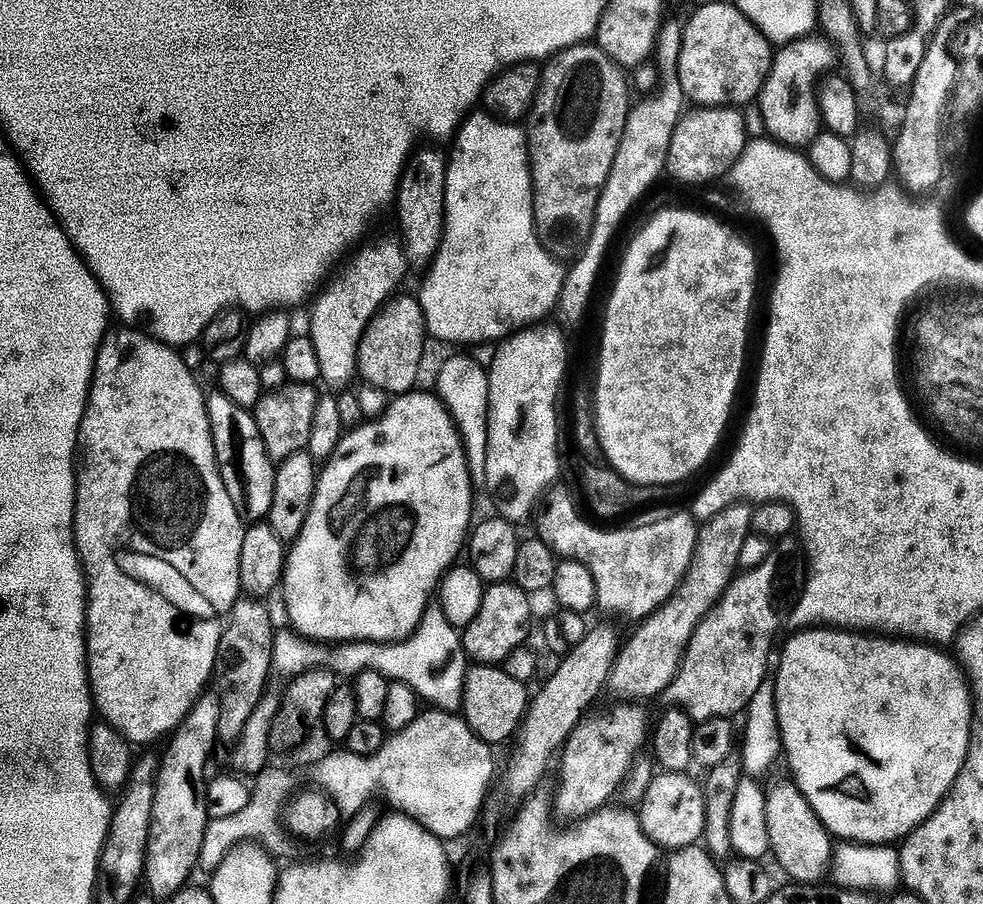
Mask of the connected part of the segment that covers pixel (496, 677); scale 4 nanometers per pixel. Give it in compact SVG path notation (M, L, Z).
M476 664L465 674L462 715L470 730L478 739L489 746L504 744L517 735L524 723L530 703L529 685L510 678L503 667L490 664Z

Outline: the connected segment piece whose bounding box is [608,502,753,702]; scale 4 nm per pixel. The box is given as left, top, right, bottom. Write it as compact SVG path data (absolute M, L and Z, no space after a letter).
M737 502L729 504L718 514L709 517L697 533L695 556L692 559L691 566L688 567L687 574L679 586L679 590L672 595L652 616L639 623L639 628L627 642L622 646L612 671L609 673L608 692L618 700L625 702L646 702L646 699L659 697L668 687L672 677L676 675L685 649L689 643L693 632L700 621L711 611L712 605L719 599L730 585L734 571L738 564L738 557L741 554L742 543L749 536L752 527L752 509L753 505L748 502Z

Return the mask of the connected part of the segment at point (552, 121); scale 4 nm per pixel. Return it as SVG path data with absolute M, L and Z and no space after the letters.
M581 42L555 53L540 72L539 88L530 107L532 125L527 125L526 135L528 159L532 166L532 209L536 233L549 249L557 250L570 243L576 231L584 223L584 227L589 223L608 175L612 173L630 109L628 80L620 68L623 67L611 60L595 43Z

